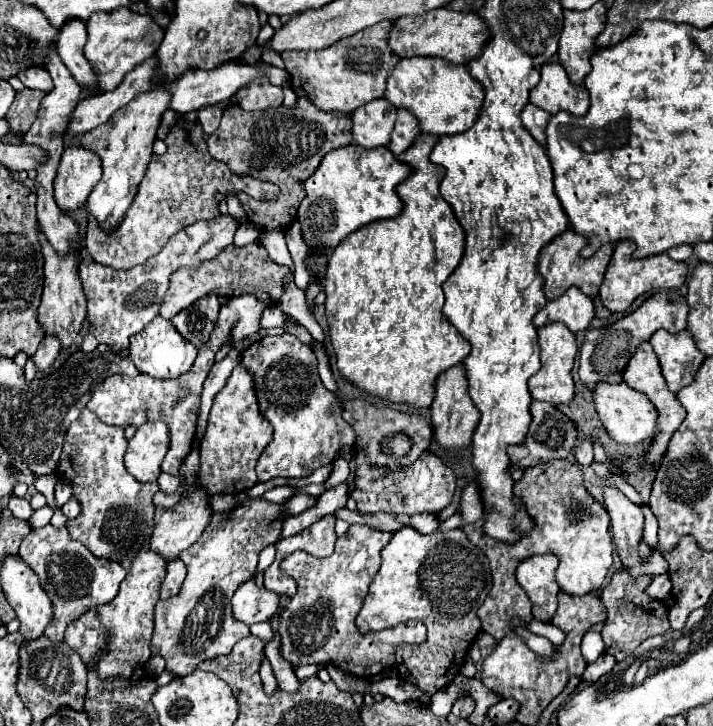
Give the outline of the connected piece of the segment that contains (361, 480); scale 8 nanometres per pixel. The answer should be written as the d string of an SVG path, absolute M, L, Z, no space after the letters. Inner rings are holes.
M357 452L351 458L351 474L349 474L349 488L351 496L357 502L357 510L361 514L371 512L395 512L395 514L417 514L417 512L441 512L451 504L455 492L457 476L449 466L445 466L435 454L425 452L415 464L401 468L401 470L379 470L371 468L365 462L365 454Z

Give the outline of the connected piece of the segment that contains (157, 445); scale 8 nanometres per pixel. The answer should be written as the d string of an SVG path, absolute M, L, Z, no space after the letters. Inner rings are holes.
M145 422L131 438L125 466L139 482L155 482L169 450L169 430L163 422Z

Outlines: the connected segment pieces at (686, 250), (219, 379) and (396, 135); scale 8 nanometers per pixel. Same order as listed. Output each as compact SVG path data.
M681 244L681 246L677 246L677 248L671 248L669 252L667 252L673 260L687 260L687 258L691 258L691 254L693 254L693 246L685 246L685 244Z
M231 350L221 362L217 362L207 380L205 380L205 386L203 386L203 396L201 396L201 408L199 408L199 420L197 420L197 436L195 436L195 442L193 446L199 444L199 438L205 434L205 428L207 428L207 416L209 416L209 410L211 410L211 404L213 404L213 398L215 394L225 386L227 378L231 376L231 370L237 366L237 362L241 360L241 352L237 350Z
M397 110L397 122L395 122L395 130L391 134L391 142L387 144L387 148L399 156L401 152L405 152L413 140L419 134L419 122L415 122L415 114L411 114L409 110Z

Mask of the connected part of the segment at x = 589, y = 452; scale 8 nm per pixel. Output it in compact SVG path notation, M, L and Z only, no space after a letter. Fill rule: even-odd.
M583 440L575 448L575 458L577 458L577 464L581 464L581 466L589 466L593 462L593 446L589 440Z

